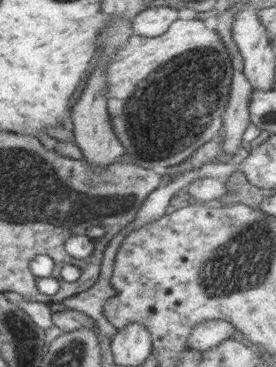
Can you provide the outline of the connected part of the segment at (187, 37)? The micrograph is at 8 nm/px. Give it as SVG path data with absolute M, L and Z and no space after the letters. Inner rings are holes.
M198 18L183 20L177 19L170 24L168 31L153 38L147 38L138 34L133 34L127 39L124 45L119 47L119 51L113 55L113 59L107 63L105 74L107 77L107 107L111 117L111 124L118 141L122 143L126 152L134 151L134 139L128 133L128 118L126 115L126 101L131 98L136 91L136 85L140 81L152 79L156 71L162 69L164 63L174 59L180 53L186 53L192 49L200 47L212 47L216 41L220 41L220 36L216 30L208 29L204 21ZM120 101L120 103L116 103Z

